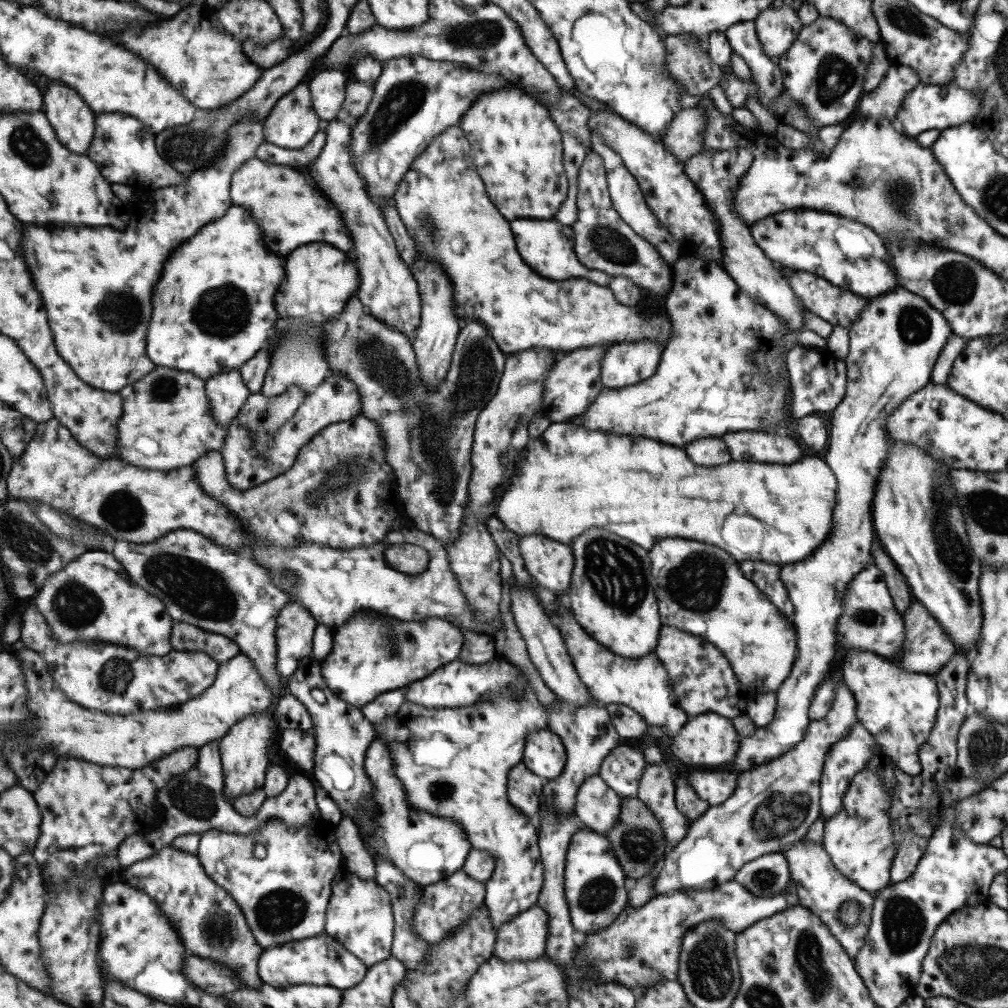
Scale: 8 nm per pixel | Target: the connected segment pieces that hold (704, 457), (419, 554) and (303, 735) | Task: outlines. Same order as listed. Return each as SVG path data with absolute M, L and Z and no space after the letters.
M717 437L697 438L683 446L687 458L699 466L719 466L730 461L728 448Z
M392 544L384 552L387 563L396 571L406 575L423 573L427 566L428 554L415 544Z
M283 730L277 749L286 760L291 760L301 772L314 774L316 760L316 738L312 733L303 730Z

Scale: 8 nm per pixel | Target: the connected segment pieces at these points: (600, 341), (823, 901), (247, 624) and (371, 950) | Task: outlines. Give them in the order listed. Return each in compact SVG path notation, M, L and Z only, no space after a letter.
M448 126L443 132L440 132L436 137L432 138L432 141L410 162L408 165L408 171L403 175L403 178L399 181L399 184L395 187L392 194L392 203L397 210L397 214L406 232L410 238L415 241L415 247L417 247L417 253L427 259L429 262L437 262L437 265L445 271L445 277L449 279L451 283L452 298L453 298L453 315L457 316L457 322L462 327L469 319L477 319L489 333L489 336L495 341L495 344L499 347L499 350L506 355L516 353L522 350L531 348L549 349L551 352L566 353L575 349L587 348L590 346L605 345L609 346L613 343L620 342L633 342L635 340L645 339L647 341L655 341L661 343L663 346L668 341L672 330L670 330L669 316L665 314L665 310L661 308L661 311L657 313L645 313L635 310L635 307L629 308L617 303L617 300L613 298L611 291L607 287L597 286L583 278L569 279L563 282L553 282L553 280L541 278L530 270L519 257L517 253L515 242L513 242L513 235L510 231L508 220L505 220L496 206L489 200L489 197L483 192L484 184L482 179L475 170L472 154L467 139L463 134L463 131L457 126Z
M803 837L793 845L783 848L781 854L787 861L798 904L817 915L849 958L855 960L870 923L874 894L855 886L848 878L839 874L819 843Z
M189 529L173 531L150 543L139 544L115 540L110 551L124 563L128 573L139 586L143 586L153 596L165 602L168 613L175 622L187 622L203 630L232 638L240 646L241 652L255 661L265 682L274 688L274 695L279 698L279 694L283 694L281 674L276 667L278 661L276 628L279 624L281 609L293 601L293 597L282 590L269 569L260 565L255 559L234 554L232 550L219 546L212 538Z
M343 870L333 882L333 898L328 898L329 922L324 922L324 933L343 943L366 967L390 956L394 918L390 896L373 880L364 880Z

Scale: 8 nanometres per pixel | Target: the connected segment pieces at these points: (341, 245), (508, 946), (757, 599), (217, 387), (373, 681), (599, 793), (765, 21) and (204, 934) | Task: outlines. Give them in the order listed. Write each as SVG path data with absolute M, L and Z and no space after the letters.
M259 157L248 160L232 178L232 204L243 206L257 214L257 222L265 230L265 242L277 250L277 254L287 256L297 244L309 242L329 242L337 246L337 250L351 250L351 238L345 232L339 212L321 196L317 194L316 182L303 176L294 167L277 164L267 164Z
M534 904L496 930L492 956L517 962L539 958L544 956L546 936L546 912Z
M665 538L658 540L650 549L648 554L650 560L650 573L655 582L655 598L657 601L659 618L662 625L672 626L677 630L702 637L707 642L713 644L715 648L721 651L721 654L728 660L729 666L732 668L734 675L738 678L741 686L748 694L759 695L763 693L774 693L781 683L788 677L796 657L796 638L793 622L787 622L784 615L773 606L748 578L745 578L739 570L738 562L728 553L720 548L705 544L704 542L691 542L691 540L681 540L681 538Z
M239 369L213 376L207 381L207 393L216 421L229 428L252 396Z
M357 611L343 625L333 630L332 647L329 654L321 660L320 671L326 687L329 687L337 698L344 699L349 705L359 709L381 693L406 686L411 681L431 674L438 666L457 659L461 642L463 642L461 631L457 626L442 618L429 617L413 622L397 620L388 615L379 615L376 611L373 613Z
M598 774L588 776L581 786L577 787L573 815L577 816L586 830L605 835L618 819L620 813L620 797L605 785Z
M781 2L762 10L752 21L763 53L775 64L793 45L802 26L796 12Z
M170 844L153 858L125 867L124 876L129 886L147 891L160 903L164 914L180 931L180 937L191 955L230 966L247 988L261 988L264 985L259 973L264 946L253 934L240 903L208 874L198 854Z

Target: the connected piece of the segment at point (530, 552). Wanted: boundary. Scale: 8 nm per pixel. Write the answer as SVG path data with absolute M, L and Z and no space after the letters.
M540 534L519 537L520 555L535 584L547 588L554 596L566 594L574 565L569 545Z

